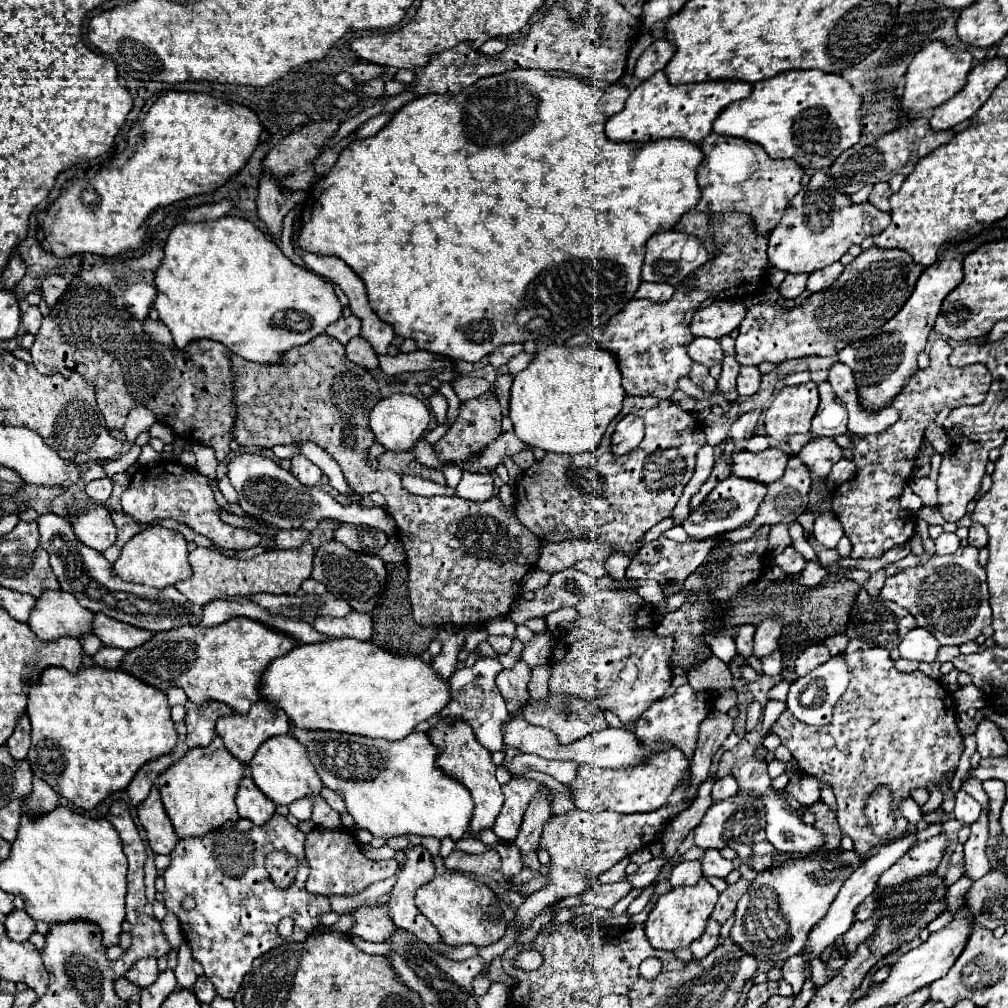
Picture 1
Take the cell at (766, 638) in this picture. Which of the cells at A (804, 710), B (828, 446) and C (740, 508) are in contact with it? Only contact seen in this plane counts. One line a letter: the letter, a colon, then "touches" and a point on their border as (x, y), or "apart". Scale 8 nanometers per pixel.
A: apart
B: apart
C: apart

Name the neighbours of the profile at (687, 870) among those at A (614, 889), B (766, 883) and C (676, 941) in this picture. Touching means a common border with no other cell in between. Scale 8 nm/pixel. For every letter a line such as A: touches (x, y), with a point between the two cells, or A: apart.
A: apart
B: apart
C: touches (689, 885)

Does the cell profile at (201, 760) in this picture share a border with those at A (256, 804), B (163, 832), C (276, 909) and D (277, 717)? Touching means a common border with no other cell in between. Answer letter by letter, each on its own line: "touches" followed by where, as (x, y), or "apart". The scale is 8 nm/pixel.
A: touches (236, 793)
B: touches (166, 812)
C: touches (209, 830)
D: touches (235, 756)

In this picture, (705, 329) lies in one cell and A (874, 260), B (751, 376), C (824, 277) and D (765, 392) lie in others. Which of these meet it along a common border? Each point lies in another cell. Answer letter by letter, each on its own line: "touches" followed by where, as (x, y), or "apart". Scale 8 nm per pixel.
A: touches (742, 319)
B: apart
C: apart
D: apart

